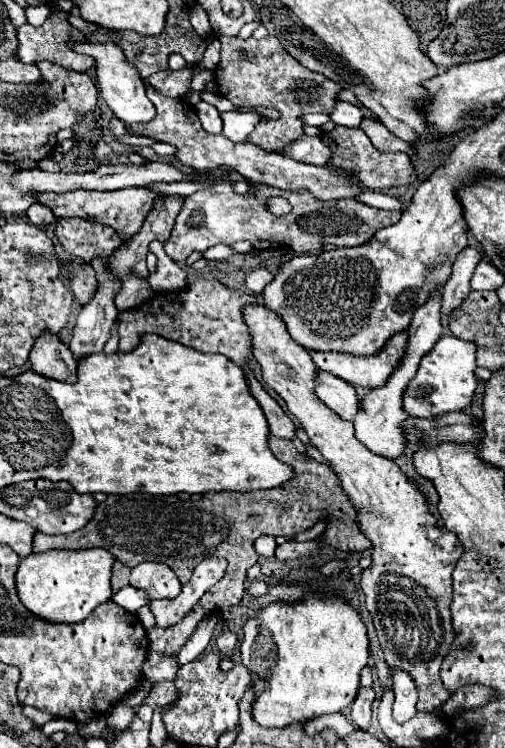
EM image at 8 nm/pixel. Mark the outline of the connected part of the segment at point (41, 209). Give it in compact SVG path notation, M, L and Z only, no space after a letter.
M38 202L32 204L32 206L26 210L26 214L28 214L30 222L36 224L36 226L48 226L48 224L56 222L56 216L52 214L52 210L46 208L44 204L38 204Z

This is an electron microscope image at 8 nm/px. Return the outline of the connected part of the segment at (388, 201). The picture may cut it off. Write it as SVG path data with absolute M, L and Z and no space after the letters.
M364 190L360 196L354 196L354 200L360 200L362 204L374 206L374 208L384 208L384 210L402 210L402 204L398 202L398 198L380 194L380 192L372 192L372 190Z

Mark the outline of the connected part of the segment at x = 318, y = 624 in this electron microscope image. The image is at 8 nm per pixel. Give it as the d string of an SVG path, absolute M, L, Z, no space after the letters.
M312 592L298 602L272 602L260 608L244 624L240 642L242 664L252 672L256 702L252 706L254 720L264 728L282 728L288 724L304 724L312 718L342 712L356 698L360 688L360 672L368 664L368 630L358 610L342 596L330 592Z

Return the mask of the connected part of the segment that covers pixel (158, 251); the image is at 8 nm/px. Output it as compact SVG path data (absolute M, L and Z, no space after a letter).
M152 242L150 248L158 258L156 274L148 276L150 286L156 292L162 292L162 294L168 294L168 292L184 288L186 286L186 270L182 270L174 260L168 258L168 254L164 252L164 246L160 242Z

